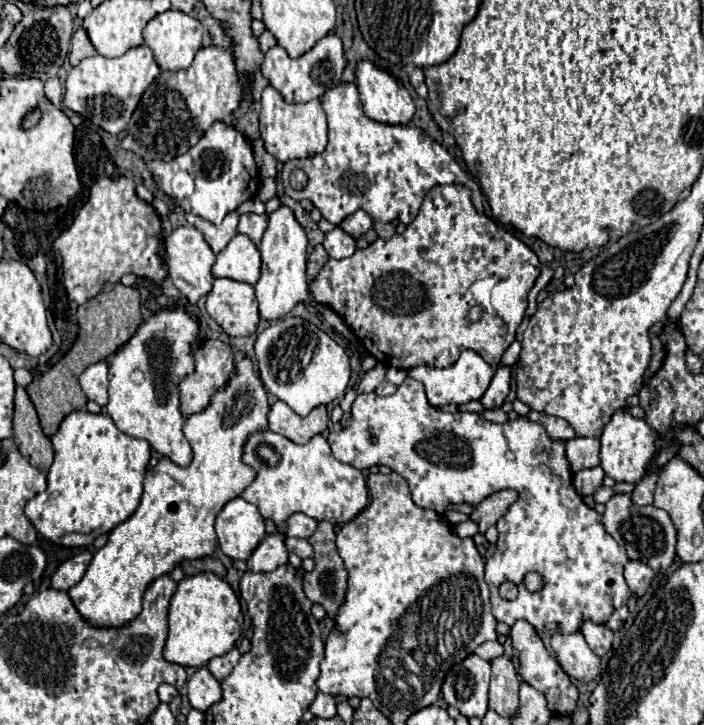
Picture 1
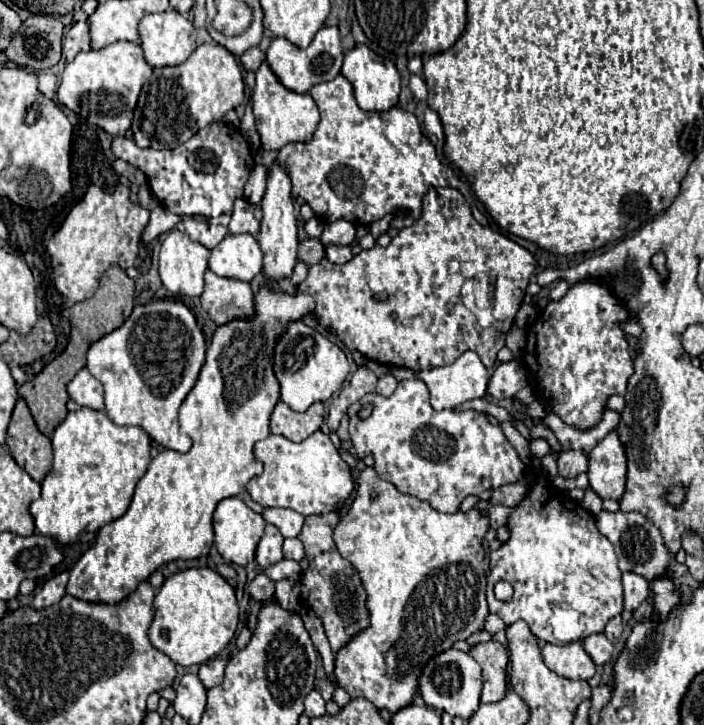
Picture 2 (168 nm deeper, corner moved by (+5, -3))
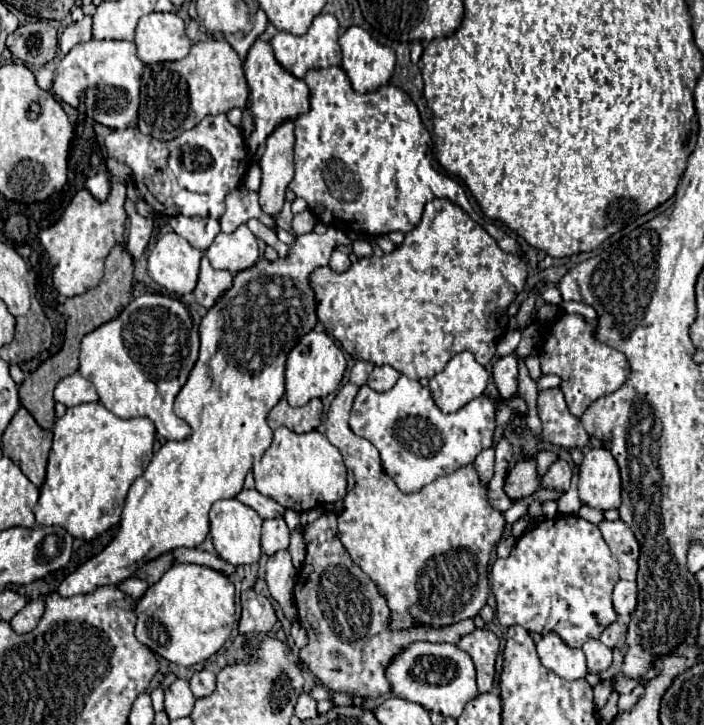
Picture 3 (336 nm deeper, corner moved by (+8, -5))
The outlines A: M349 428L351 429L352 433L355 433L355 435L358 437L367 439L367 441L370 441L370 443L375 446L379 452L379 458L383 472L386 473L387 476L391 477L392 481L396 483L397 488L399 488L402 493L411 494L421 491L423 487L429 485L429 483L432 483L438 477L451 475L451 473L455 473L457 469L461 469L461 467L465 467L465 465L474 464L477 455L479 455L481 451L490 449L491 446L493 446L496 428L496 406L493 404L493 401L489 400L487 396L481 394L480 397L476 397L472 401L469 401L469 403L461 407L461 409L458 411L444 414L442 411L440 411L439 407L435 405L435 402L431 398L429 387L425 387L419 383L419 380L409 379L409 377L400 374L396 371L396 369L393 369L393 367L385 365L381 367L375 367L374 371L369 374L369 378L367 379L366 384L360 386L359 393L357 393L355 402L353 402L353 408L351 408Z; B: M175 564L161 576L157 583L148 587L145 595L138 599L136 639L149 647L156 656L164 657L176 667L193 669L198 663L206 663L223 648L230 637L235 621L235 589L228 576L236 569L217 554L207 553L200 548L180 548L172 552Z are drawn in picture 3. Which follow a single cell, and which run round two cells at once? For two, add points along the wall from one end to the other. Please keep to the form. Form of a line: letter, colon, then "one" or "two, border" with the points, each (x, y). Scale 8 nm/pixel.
A: two, border (400, 374), (392, 386), (382, 392), (377, 392), (366, 385)
B: two, border (175, 564), (182, 562), (206, 565), (227, 576)

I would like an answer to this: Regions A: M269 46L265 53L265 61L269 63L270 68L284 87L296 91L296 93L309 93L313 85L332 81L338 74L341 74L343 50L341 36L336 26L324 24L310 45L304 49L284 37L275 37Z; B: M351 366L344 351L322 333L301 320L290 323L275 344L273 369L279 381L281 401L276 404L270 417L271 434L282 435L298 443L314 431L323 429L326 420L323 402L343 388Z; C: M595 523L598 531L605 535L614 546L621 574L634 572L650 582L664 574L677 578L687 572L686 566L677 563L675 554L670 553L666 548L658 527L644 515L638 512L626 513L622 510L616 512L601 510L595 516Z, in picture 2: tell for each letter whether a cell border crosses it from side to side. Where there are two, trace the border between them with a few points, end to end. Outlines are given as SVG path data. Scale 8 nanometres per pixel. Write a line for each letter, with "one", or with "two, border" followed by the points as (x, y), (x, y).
A: one
B: two, border (281, 401), (299, 411), (305, 410), (318, 400), (322, 402)
C: one

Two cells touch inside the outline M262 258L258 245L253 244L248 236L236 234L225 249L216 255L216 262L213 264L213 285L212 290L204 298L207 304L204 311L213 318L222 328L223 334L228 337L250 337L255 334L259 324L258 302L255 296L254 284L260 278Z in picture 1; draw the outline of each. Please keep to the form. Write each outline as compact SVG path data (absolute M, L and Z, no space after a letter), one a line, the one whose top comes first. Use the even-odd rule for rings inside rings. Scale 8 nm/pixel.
M237 233L227 247L216 255L212 273L214 279L229 278L254 285L260 278L261 263L258 245L253 244L248 236Z
M216 278L205 301L204 311L217 322L227 338L255 334L260 317L254 285Z

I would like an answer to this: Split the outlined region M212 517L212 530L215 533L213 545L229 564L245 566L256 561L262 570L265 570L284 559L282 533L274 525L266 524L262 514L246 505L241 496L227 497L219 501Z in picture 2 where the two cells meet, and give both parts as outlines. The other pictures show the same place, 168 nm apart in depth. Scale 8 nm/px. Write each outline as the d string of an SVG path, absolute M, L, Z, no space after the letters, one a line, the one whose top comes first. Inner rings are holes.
M235 496L219 501L212 517L212 530L215 533L213 545L215 545L223 559L228 561L229 564L235 563L238 566L245 566L255 561L256 549L266 526L262 514L256 513L250 506L246 505L241 496Z
M266 524L265 531L256 549L255 561L265 570L284 559L282 546L284 537L274 525Z

